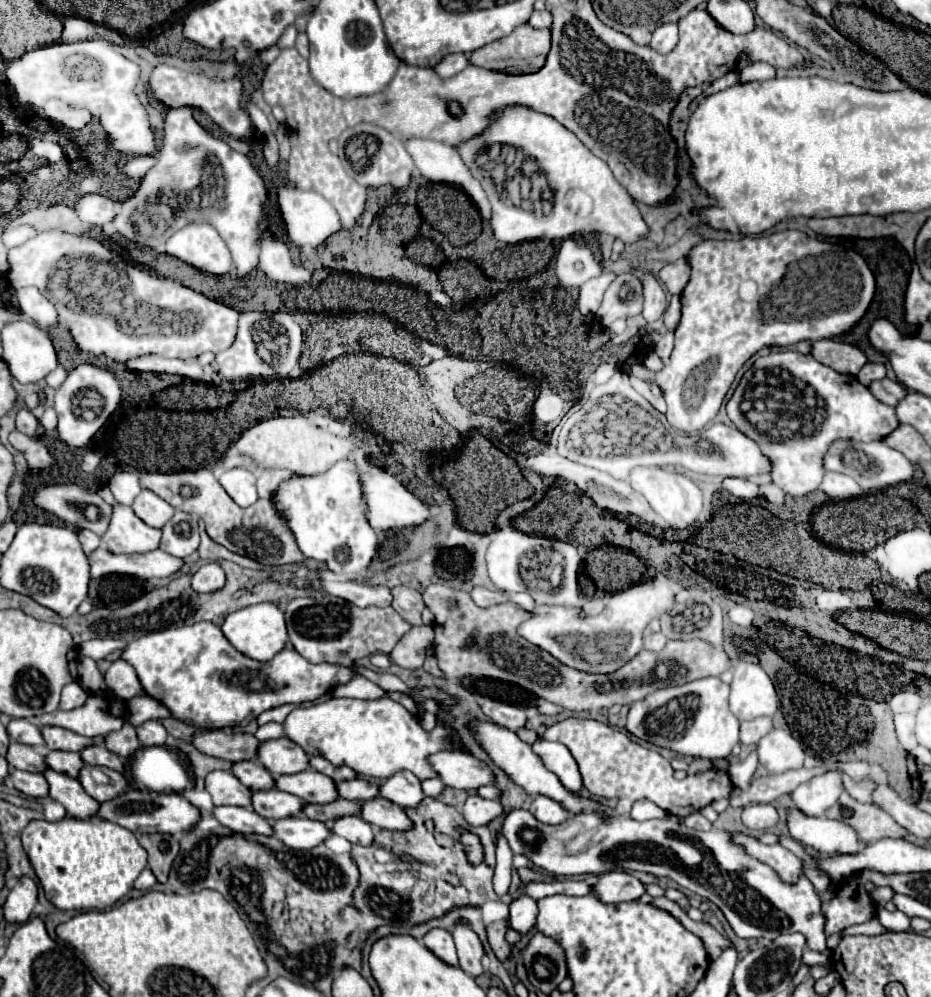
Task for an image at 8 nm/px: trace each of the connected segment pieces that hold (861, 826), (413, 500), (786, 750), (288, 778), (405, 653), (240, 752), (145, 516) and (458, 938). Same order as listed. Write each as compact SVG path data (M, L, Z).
M843 793L837 805L833 805L833 809L829 809L829 813L825 815L853 825L859 833L861 843L877 841L883 837L903 837L905 835L905 829L901 829L885 811L881 811L877 805L861 803L853 799L849 793Z
M361 475L361 481L365 481L365 499L369 505L369 523L375 531L389 531L389 529L403 529L403 527L419 527L427 519L433 517L431 507L417 499L399 479L397 475Z
M773 729L757 743L759 763L769 773L783 773L803 767L805 751L787 729Z
M305 769L301 773L293 775L279 775L275 779L275 787L297 795L303 803L331 803L337 799L335 781L329 779L323 773L317 773L315 769Z
M421 625L413 627L391 651L393 663L405 669L421 669L425 661L425 651L433 643L433 627Z
M211 729L205 733L193 735L193 747L205 755L227 759L227 761L243 761L255 759L259 741L249 733L225 733L223 729Z
M143 489L137 495L131 509L135 511L135 515L141 521L145 521L149 527L157 527L157 529L161 529L175 513L175 509L167 501L163 501L159 495L155 495L149 489Z
M459 921L455 923L455 927L451 929L453 941L457 945L457 955L459 955L459 967L469 973L471 977L477 977L483 973L481 967L481 957L483 957L483 945L481 939L477 937L477 933L465 923Z

